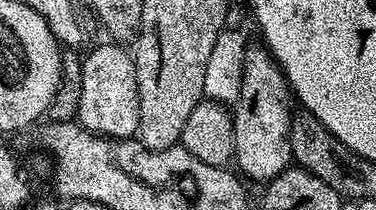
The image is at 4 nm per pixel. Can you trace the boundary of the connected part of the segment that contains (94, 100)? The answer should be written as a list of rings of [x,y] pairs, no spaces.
[[[123,45],[96,46],[82,61],[82,100],[78,100],[79,125],[101,138],[130,138],[140,129],[140,101],[136,59]]]

